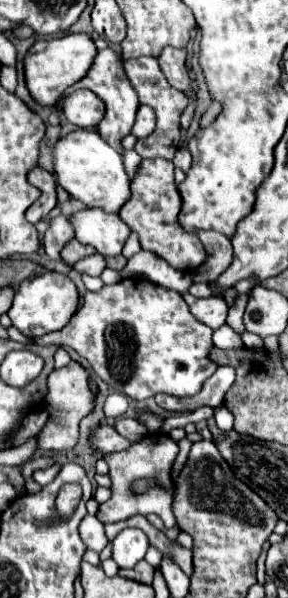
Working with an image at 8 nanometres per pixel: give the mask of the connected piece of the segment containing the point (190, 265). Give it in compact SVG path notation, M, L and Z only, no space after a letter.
M154 158L140 162L140 168L132 180L132 198L118 214L138 234L142 250L158 254L176 270L192 272L206 260L206 252L198 236L184 232L178 224L180 204L180 194L174 184L174 164L170 160Z

